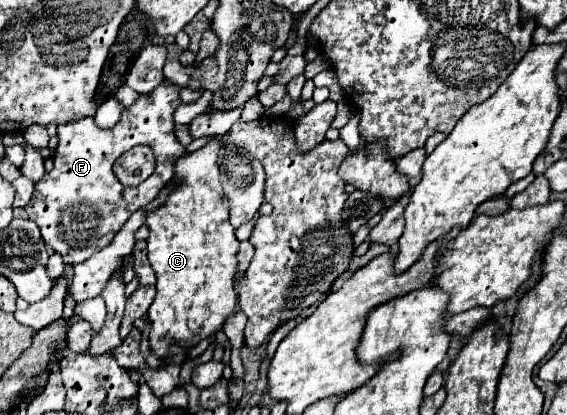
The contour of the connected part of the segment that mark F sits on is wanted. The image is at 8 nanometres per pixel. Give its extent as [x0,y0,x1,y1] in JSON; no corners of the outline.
[26,81,186,265]

